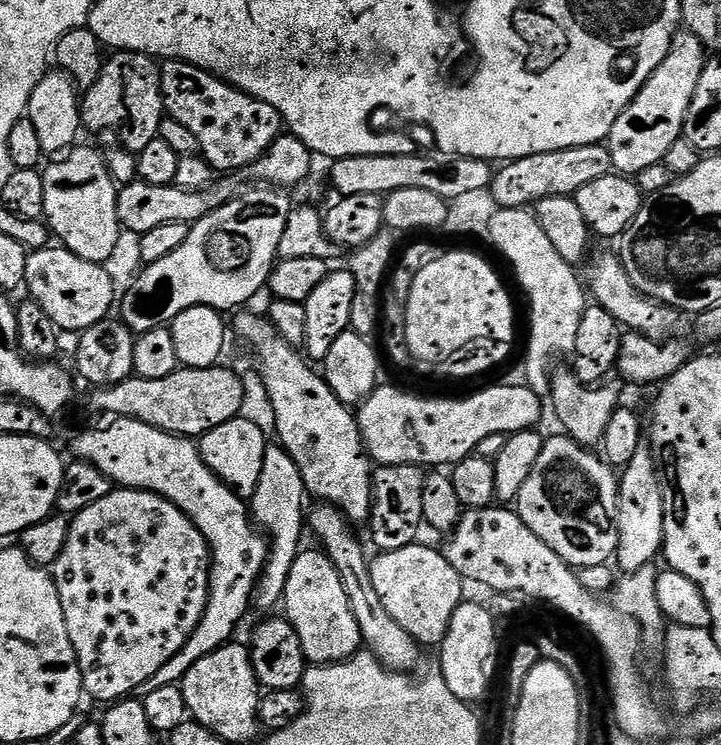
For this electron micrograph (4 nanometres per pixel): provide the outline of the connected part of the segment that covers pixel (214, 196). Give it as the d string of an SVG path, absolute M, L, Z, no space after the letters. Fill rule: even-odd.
M137 178L133 184L123 185L116 197L121 225L127 231L129 228L130 231L136 232L135 234L154 230L154 226L166 226L166 222L178 222L191 226L196 221L206 218L206 214L210 214L215 208L221 208L226 202L230 202L232 197L237 195L238 188L235 188L228 180L231 179L217 179L216 183L211 184L205 192L195 192L177 188L175 184L154 186Z

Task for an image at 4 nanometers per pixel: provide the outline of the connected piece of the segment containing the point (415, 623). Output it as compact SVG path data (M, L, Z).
M424 542L406 546L402 550L390 550L373 555L370 560L370 578L374 578L374 590L382 598L382 606L390 618L406 630L421 646L444 643L450 630L450 618L465 599L466 581L450 566L447 555L436 548L427 548Z

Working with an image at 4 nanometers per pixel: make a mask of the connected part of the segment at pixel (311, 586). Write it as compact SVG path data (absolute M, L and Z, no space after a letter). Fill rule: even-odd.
M304 550L296 557L286 579L282 612L294 626L302 642L305 661L309 665L337 664L361 651L362 637L358 618L354 618L346 586L342 586L342 578L334 562L330 562L322 550Z

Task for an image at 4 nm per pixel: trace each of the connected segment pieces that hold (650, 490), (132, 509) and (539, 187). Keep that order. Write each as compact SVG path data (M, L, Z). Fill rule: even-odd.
M641 442L634 458L618 476L618 514L616 525L620 527L614 564L621 573L642 570L651 565L655 556L661 555L664 546L664 482L658 456L647 443Z
M117 487L110 494L106 494L106 498L94 502L94 506L86 506L86 510L71 517L66 546L50 566L50 575L52 581L56 583L58 598L62 602L66 630L70 634L70 642L80 663L85 693L89 697L92 695L96 700L115 702L131 697L150 678L154 678L154 674L158 674L158 670L162 670L162 666L166 666L166 662L170 662L170 658L174 658L174 654L182 650L182 646L188 641L190 634L194 634L198 622L204 617L211 573L212 552L208 548L202 530L198 530L198 526L181 508L174 506L174 502L159 496L156 492L141 492L139 488Z
M604 142L550 150L546 154L530 154L530 158L509 160L495 169L490 197L496 208L528 208L547 196L575 197L582 186L613 175L613 172L610 150Z

